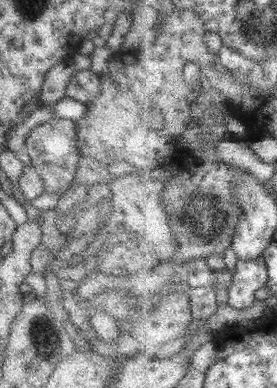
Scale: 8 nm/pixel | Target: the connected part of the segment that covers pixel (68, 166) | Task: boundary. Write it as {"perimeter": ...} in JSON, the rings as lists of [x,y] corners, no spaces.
{"perimeter":[[[53,117],[31,129],[25,138],[23,150],[30,157],[31,167],[39,173],[45,193],[63,193],[74,180],[80,158],[75,135],[75,124],[71,120]]]}

